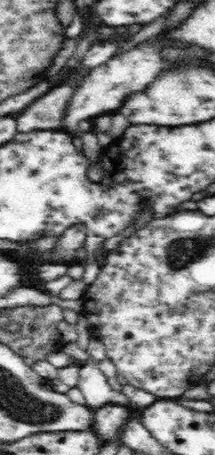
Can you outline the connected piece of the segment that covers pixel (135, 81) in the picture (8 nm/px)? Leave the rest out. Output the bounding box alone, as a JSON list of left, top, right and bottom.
[62,43,163,134]

